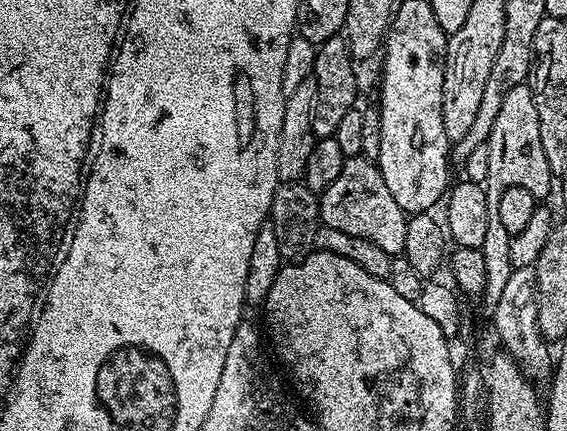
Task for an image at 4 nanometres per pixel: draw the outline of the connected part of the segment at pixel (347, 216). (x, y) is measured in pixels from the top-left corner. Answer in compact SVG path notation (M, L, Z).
M364 156L346 159L343 170L331 186L319 196L319 220L326 228L343 230L343 234L355 234L355 238L367 238L382 250L387 250L390 258L403 253L403 241L407 238L407 213L387 190L383 174L376 163Z

